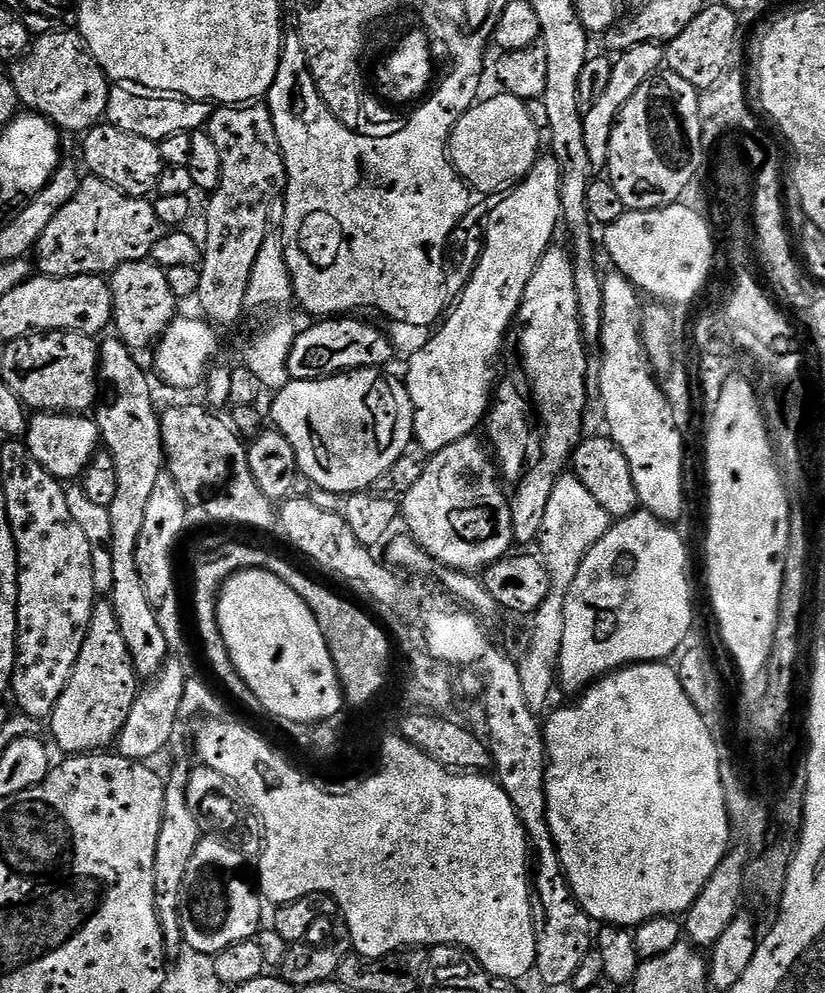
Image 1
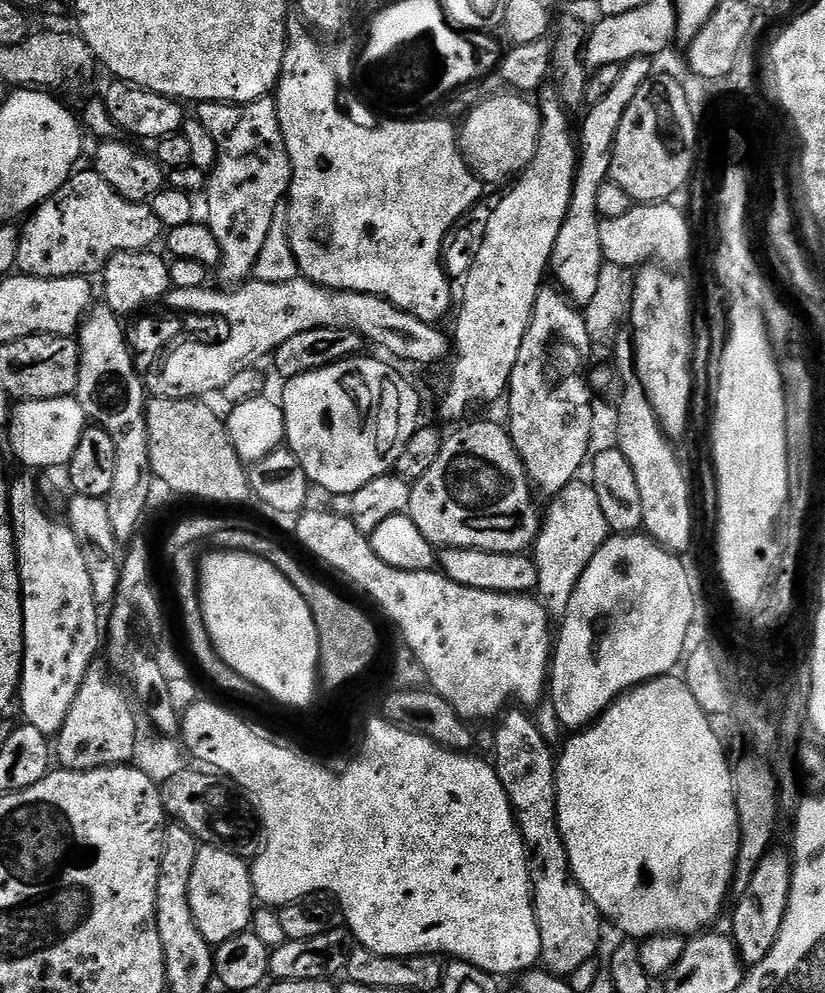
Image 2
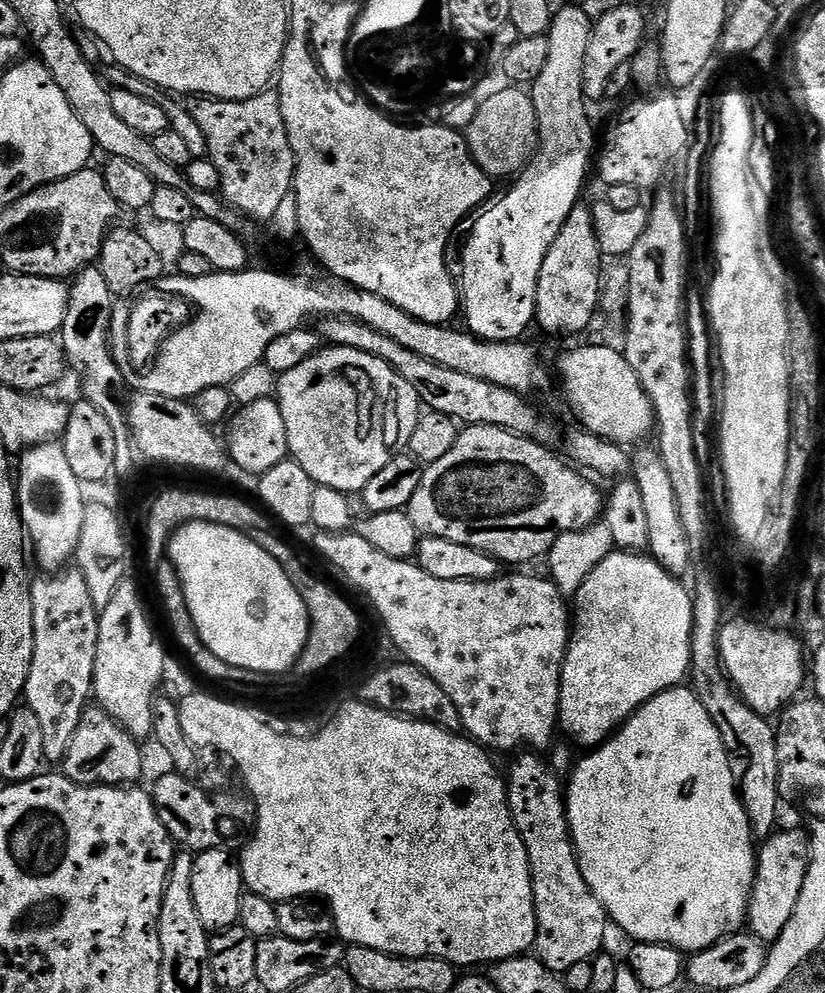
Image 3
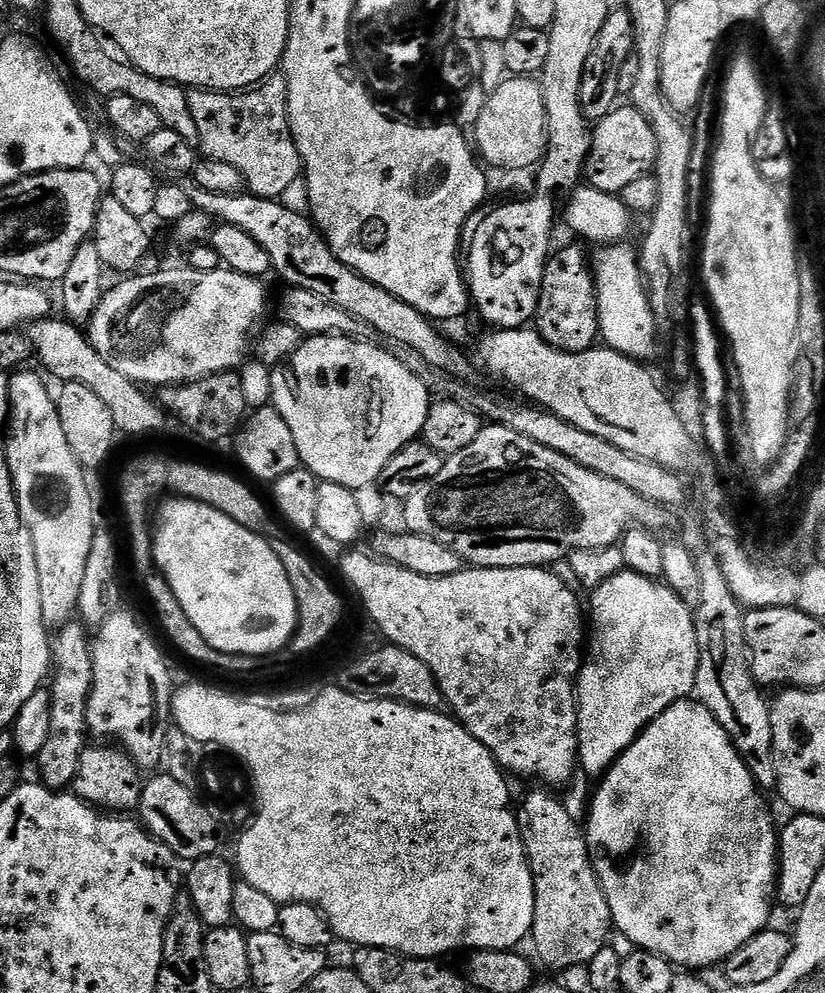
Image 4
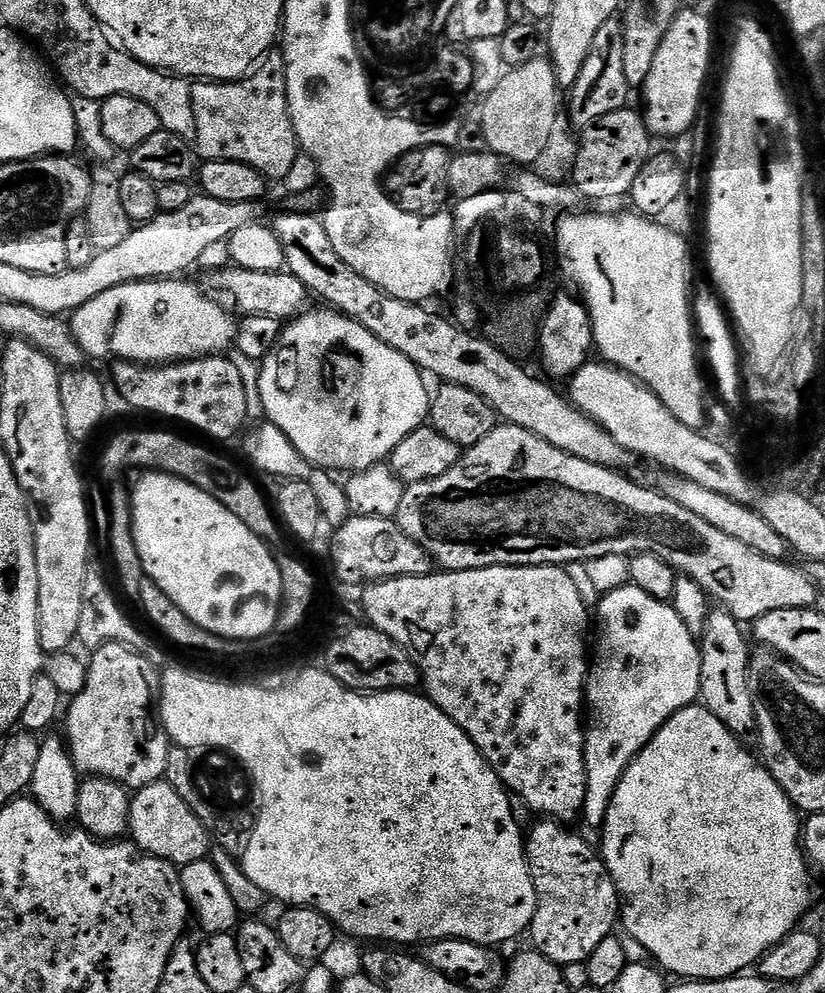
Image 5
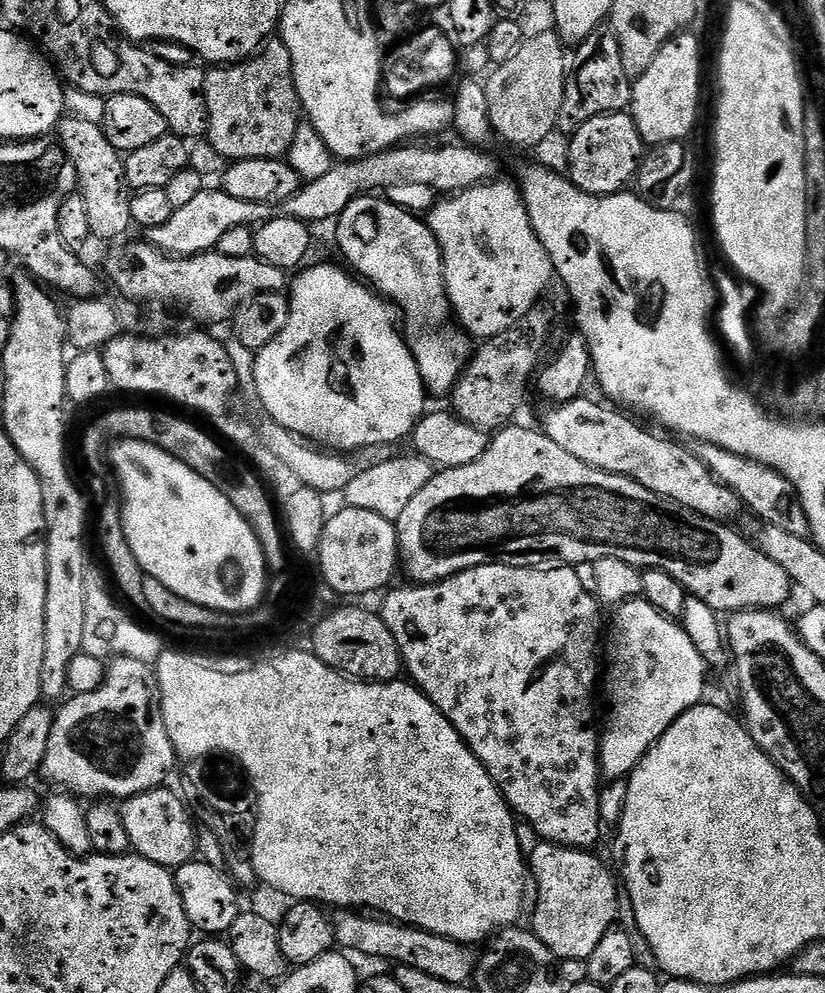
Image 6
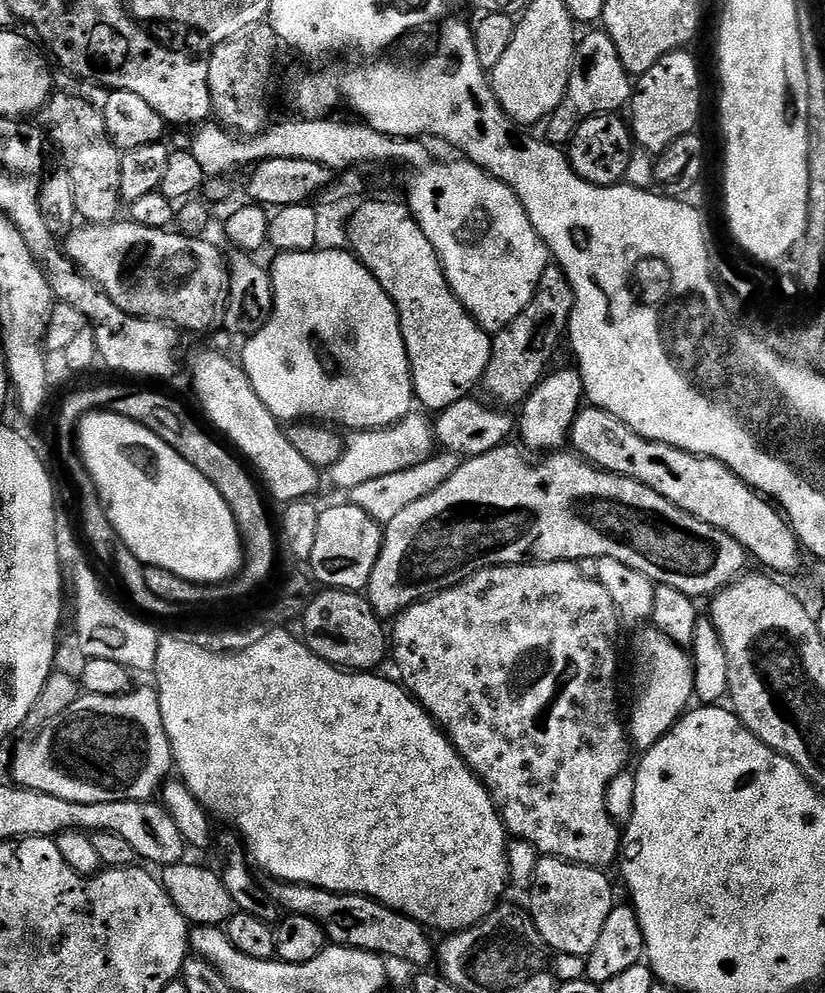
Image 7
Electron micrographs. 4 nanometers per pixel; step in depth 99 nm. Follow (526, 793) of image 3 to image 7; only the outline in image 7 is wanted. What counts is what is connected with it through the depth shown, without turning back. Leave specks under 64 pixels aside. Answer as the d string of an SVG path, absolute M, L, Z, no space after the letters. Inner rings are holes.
M541 855L536 876L530 885L532 897L529 898L527 907L538 934L553 953L578 954L585 958L592 953L594 945L598 943L598 937L602 934L602 926L606 926L606 918L610 918L610 910L614 907L612 884L608 881L608 875L607 871L571 864L559 856Z

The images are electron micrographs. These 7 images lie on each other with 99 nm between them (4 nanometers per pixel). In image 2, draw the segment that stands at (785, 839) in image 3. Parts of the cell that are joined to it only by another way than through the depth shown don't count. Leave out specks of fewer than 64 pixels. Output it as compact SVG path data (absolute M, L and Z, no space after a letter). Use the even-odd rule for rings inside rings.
M769 850L758 862L758 870L754 870L754 878L750 878L750 886L739 893L740 901L732 912L732 929L730 935L736 944L736 955L741 964L755 966L770 954L774 942L778 938L778 930L782 930L782 922L786 918L786 906L790 900L792 889L792 862L787 851Z

